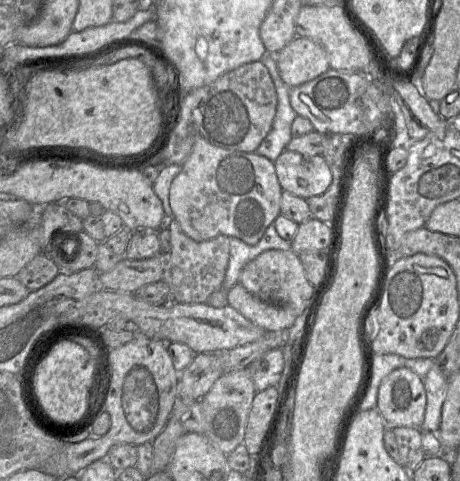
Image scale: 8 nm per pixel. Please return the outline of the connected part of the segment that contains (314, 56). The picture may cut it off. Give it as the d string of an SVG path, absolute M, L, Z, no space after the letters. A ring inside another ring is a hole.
M296 36L275 55L279 75L290 88L311 81L330 69L324 48L305 37Z

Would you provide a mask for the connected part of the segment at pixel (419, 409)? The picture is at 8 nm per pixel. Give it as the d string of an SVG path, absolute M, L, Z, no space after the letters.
M398 368L379 386L377 409L387 426L421 429L426 410L422 379L408 368Z

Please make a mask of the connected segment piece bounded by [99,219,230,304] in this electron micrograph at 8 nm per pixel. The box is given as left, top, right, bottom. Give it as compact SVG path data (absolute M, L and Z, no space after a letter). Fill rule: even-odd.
M172 219L169 225L169 231L171 243L171 249L169 252L160 252L154 257L142 260L122 259L112 270L99 274L100 288L127 293L137 293L141 287L147 284L162 281L170 287L174 302L183 304L206 303L208 297L213 292L222 289L230 256L229 237L219 235L210 240L195 241L183 232L179 223L175 219Z

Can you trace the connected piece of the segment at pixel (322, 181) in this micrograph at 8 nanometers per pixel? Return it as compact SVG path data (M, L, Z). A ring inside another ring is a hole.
M285 149L274 166L281 188L303 199L322 195L332 182L331 170L322 155L309 156Z

